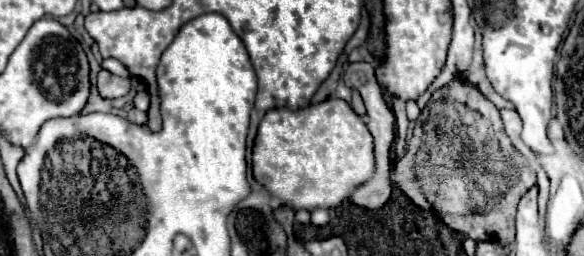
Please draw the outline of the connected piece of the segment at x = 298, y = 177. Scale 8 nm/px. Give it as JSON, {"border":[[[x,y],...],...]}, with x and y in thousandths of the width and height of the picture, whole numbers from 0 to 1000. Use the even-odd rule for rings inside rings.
{"border":[[[557,391],[550,406],[529,406],[512,430],[467,422],[457,430],[443,484],[443,516],[433,570],[433,695],[457,734],[464,766],[474,766],[485,797],[502,820],[539,813],[577,813],[591,773],[598,773],[608,734],[635,695],[642,672],[639,625],[639,539],[628,492],[615,469],[604,422],[591,391]]]}

